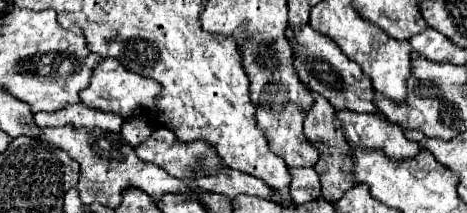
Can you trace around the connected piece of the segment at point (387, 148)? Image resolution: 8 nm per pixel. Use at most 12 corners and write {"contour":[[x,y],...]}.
{"contour":[[338,111],[350,147],[380,149],[392,161],[420,145],[378,115]]}

